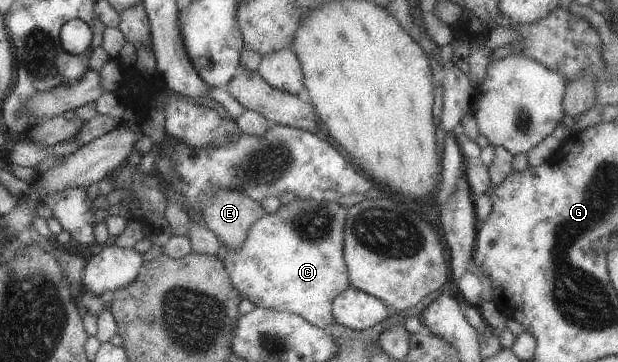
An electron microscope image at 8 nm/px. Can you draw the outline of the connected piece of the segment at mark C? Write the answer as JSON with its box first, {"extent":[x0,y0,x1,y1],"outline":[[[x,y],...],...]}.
{"extent":[219,199,350,328],"outline":[[[294,199],[287,205],[280,205],[273,215],[265,214],[255,221],[247,233],[247,239],[239,249],[219,247],[219,259],[223,261],[233,287],[243,293],[255,307],[286,311],[304,317],[305,321],[322,328],[334,323],[332,303],[335,297],[350,286],[348,271],[343,257],[345,219],[347,207],[329,201]]]}

